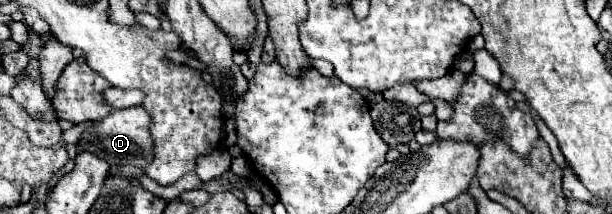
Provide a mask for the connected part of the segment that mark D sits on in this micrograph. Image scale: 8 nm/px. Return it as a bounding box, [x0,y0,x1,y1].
[79,106,153,166]

